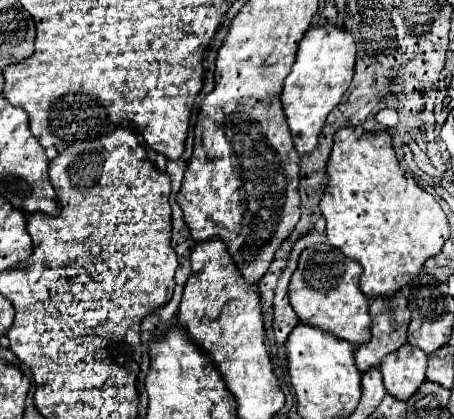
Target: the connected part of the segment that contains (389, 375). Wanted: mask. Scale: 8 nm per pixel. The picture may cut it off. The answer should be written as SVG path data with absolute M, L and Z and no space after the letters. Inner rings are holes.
M402 345L396 353L384 357L380 371L384 375L384 387L396 399L410 399L414 391L426 379L428 355L414 345Z

